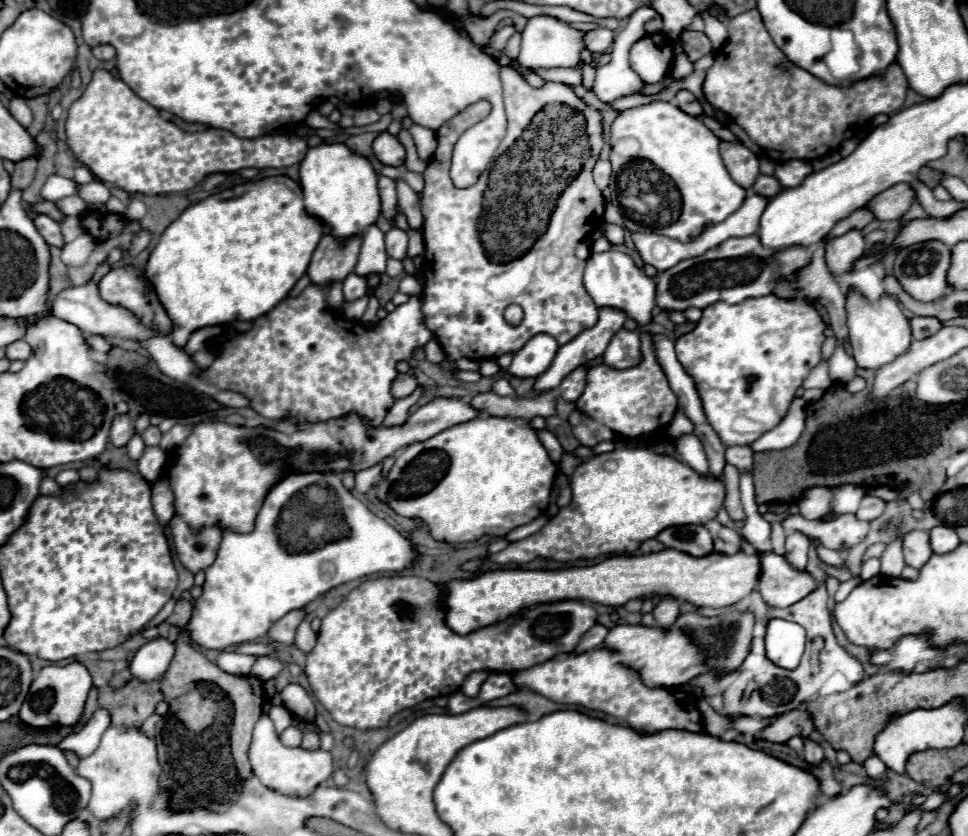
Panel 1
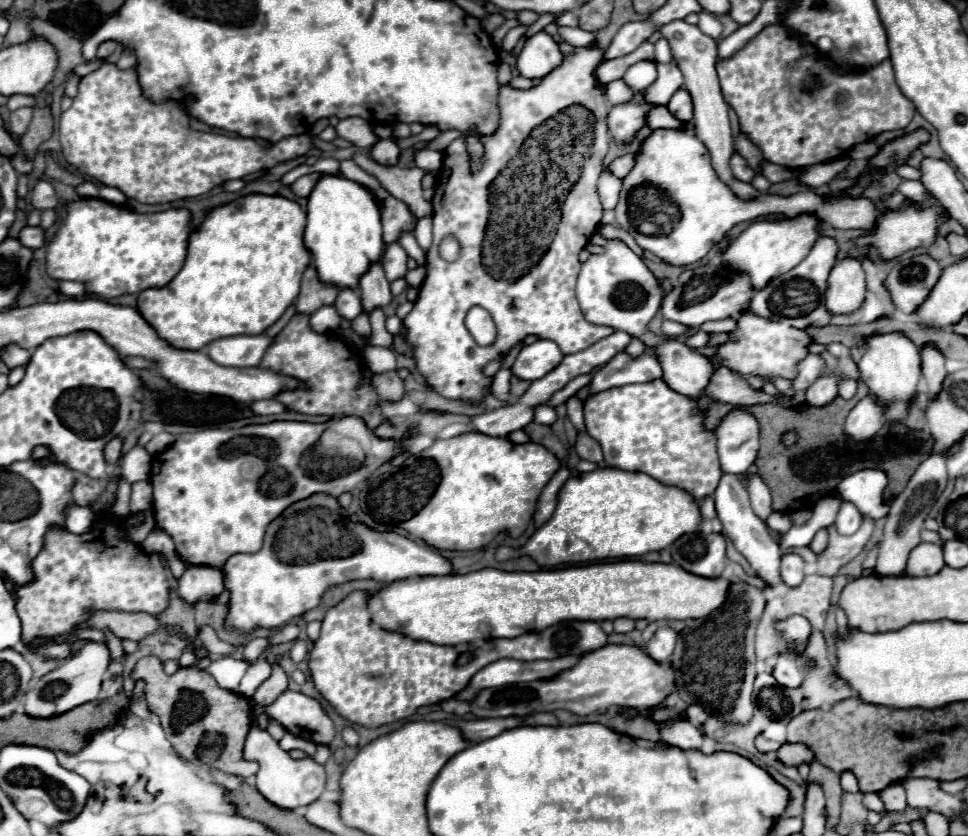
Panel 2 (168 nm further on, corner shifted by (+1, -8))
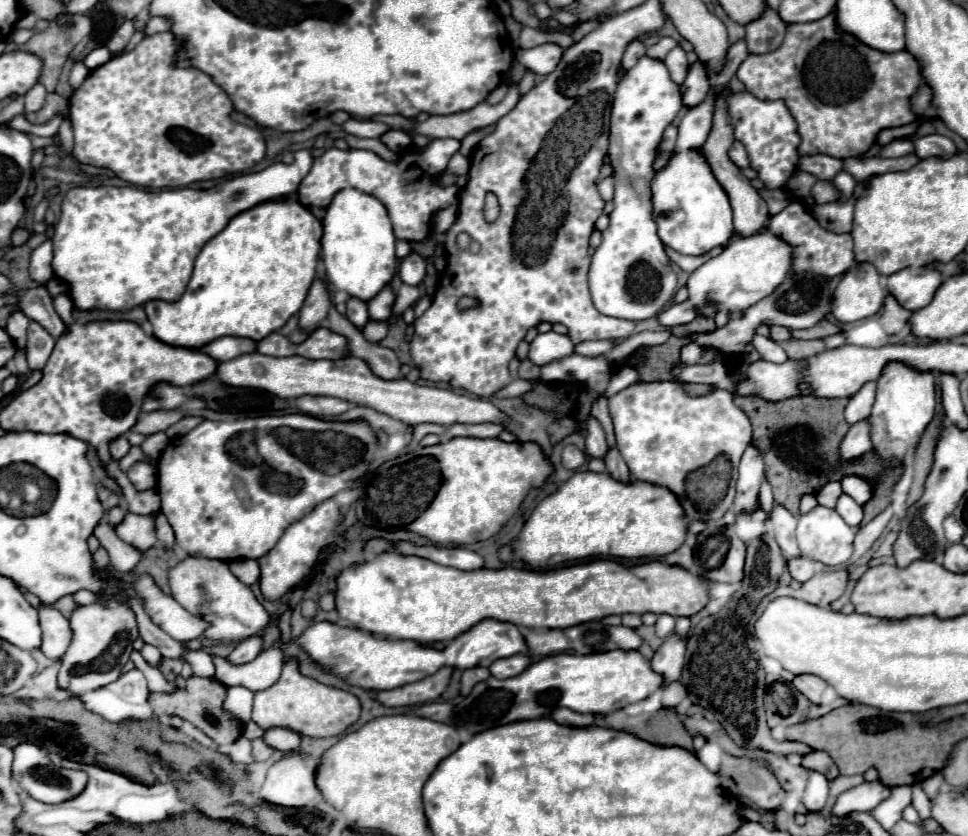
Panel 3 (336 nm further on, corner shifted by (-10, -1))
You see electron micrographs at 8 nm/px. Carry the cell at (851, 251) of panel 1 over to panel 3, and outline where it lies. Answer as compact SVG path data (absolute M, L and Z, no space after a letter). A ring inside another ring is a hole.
M858 263L840 279L830 311L840 323L860 321L876 315L886 295L874 265Z

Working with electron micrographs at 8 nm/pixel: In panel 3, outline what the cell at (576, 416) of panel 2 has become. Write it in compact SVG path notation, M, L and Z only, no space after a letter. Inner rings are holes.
M594 417L588 419L586 429L588 429L588 437L586 437L586 453L588 453L590 457L604 459L606 453L608 453L604 429L600 429L600 423L598 423Z

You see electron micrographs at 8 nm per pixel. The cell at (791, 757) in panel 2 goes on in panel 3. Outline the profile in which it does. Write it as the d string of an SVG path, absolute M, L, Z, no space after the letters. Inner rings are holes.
M814 751L814 753L810 753L808 757L802 759L802 765L804 765L806 769L812 769L812 771L822 773L828 781L834 781L834 779L838 777L838 769L836 769L832 757L828 757L828 753L824 753L824 751Z

